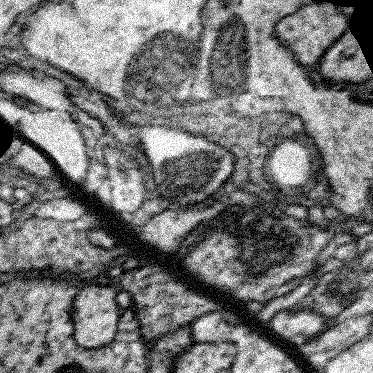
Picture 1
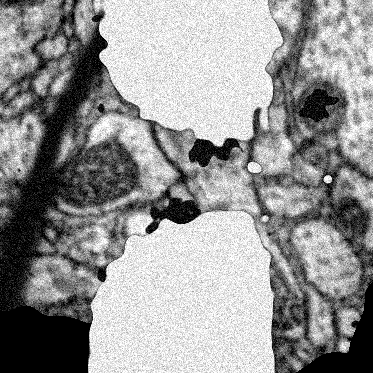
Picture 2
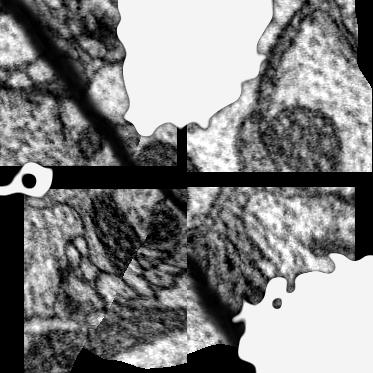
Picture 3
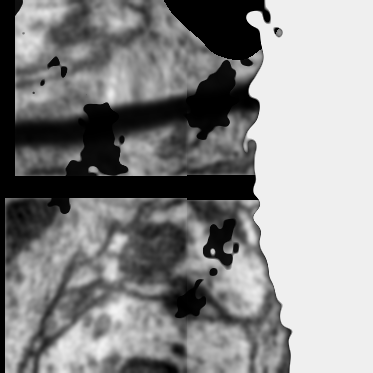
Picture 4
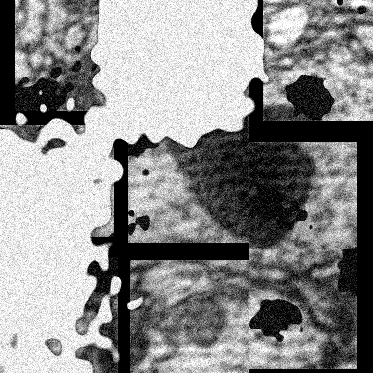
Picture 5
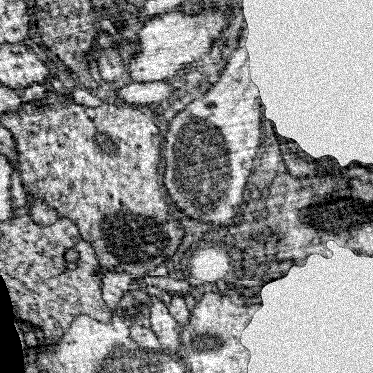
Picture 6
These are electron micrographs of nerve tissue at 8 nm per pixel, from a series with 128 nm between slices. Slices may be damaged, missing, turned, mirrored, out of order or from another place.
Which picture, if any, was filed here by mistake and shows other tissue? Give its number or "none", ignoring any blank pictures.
4

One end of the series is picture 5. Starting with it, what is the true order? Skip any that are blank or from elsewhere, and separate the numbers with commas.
5, 2, 3, 6, 1

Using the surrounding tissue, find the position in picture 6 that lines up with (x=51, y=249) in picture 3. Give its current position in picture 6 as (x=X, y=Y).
(x=45, y=265)

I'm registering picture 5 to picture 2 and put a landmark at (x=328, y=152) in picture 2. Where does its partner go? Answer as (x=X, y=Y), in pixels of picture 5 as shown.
(x=163, y=331)

